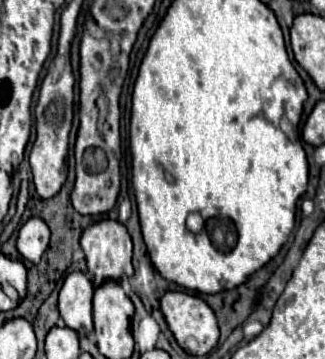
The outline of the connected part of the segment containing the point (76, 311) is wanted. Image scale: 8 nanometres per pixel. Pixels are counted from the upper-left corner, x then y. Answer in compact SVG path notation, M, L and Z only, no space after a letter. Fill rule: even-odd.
M73 271L67 275L59 291L59 313L67 327L77 333L89 333L93 329L91 321L91 301L93 301L93 283L85 273Z

